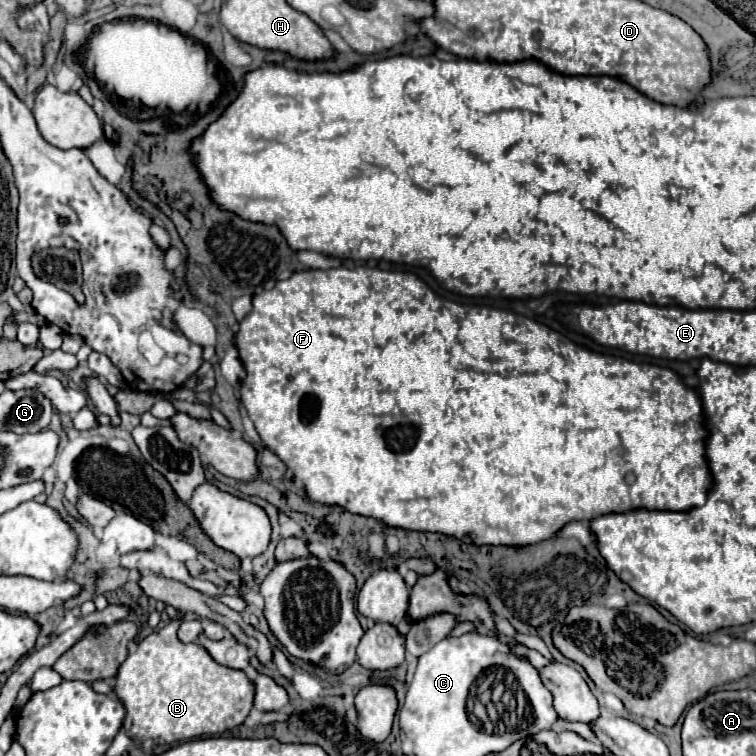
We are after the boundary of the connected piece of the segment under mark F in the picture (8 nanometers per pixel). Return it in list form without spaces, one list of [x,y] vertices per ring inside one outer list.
[[[341,265],[340,268],[330,268],[330,270],[302,270],[302,272],[294,272],[288,280],[280,280],[272,290],[264,290],[258,296],[252,296],[252,310],[248,312],[248,316],[244,320],[238,322],[238,332],[236,332],[236,348],[238,348],[238,356],[240,362],[246,370],[246,378],[240,380],[240,404],[246,408],[248,418],[254,422],[262,444],[276,454],[284,466],[288,468],[288,472],[292,472],[292,480],[300,480],[304,490],[306,490],[306,498],[314,500],[314,502],[322,502],[322,504],[336,504],[346,508],[352,514],[360,514],[360,516],[372,516],[380,522],[384,522],[386,526],[392,528],[404,528],[404,530],[422,530],[422,532],[440,532],[446,536],[454,536],[462,542],[472,542],[472,544],[504,544],[504,546],[528,546],[528,544],[536,544],[540,540],[548,540],[548,536],[554,536],[564,524],[568,524],[568,520],[592,520],[596,516],[602,514],[610,514],[610,512],[628,512],[632,508],[646,508],[646,510],[690,510],[694,506],[700,506],[706,496],[708,490],[712,486],[712,478],[710,478],[710,470],[708,470],[708,462],[704,458],[704,440],[708,436],[706,428],[704,428],[704,416],[702,416],[702,404],[698,394],[692,388],[686,388],[678,376],[668,370],[668,368],[660,368],[660,366],[652,366],[652,364],[636,364],[618,356],[606,356],[606,354],[598,354],[598,352],[590,352],[574,342],[570,342],[568,338],[564,338],[562,334],[550,330],[544,324],[538,324],[530,318],[517,314],[508,310],[500,310],[496,308],[488,308],[488,306],[462,306],[450,300],[444,300],[440,296],[436,296],[416,274],[410,272],[394,272],[394,270],[380,270],[377,267],[356,266],[355,268],[347,268]]]

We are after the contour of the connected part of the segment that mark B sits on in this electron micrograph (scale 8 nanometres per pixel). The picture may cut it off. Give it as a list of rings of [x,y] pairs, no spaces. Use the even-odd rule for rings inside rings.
[[[172,620],[168,626],[154,630],[150,636],[138,642],[138,648],[128,654],[116,672],[114,694],[126,706],[126,720],[122,730],[130,740],[154,740],[154,744],[174,744],[182,740],[192,740],[200,736],[222,734],[230,728],[236,728],[244,722],[252,708],[252,684],[244,672],[224,668],[200,648],[200,644],[184,644],[178,640],[178,620]]]

